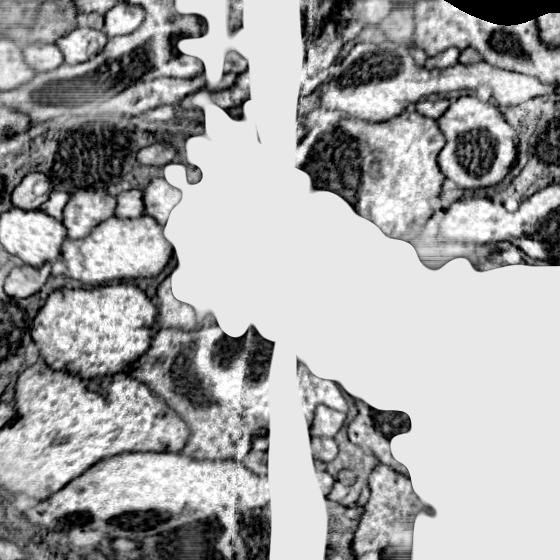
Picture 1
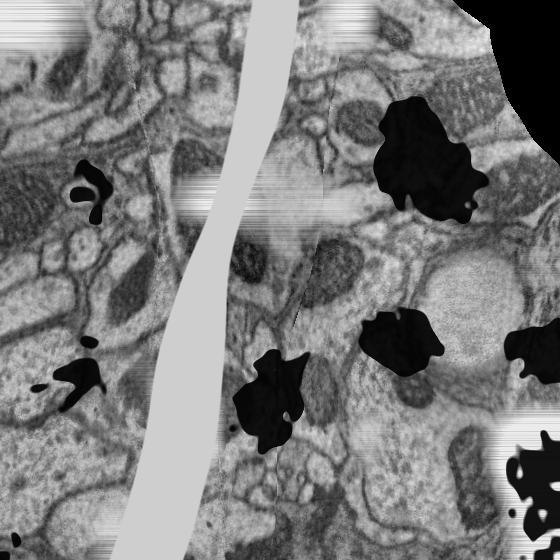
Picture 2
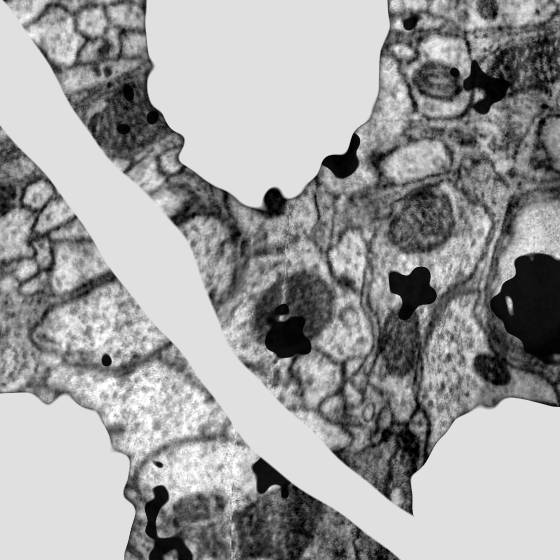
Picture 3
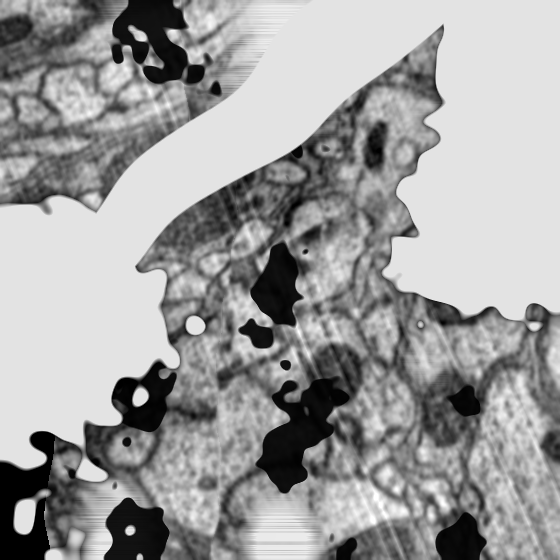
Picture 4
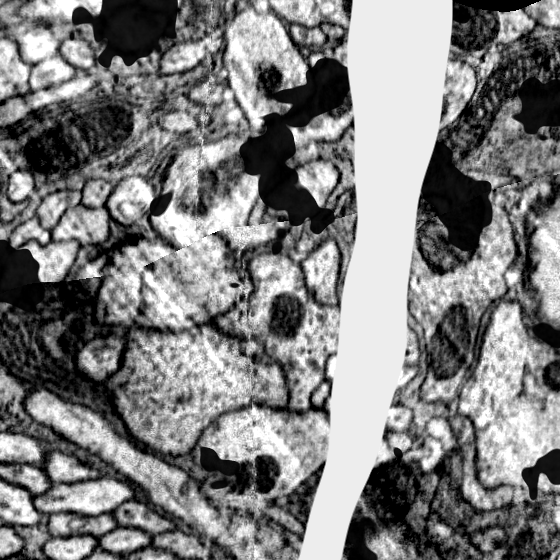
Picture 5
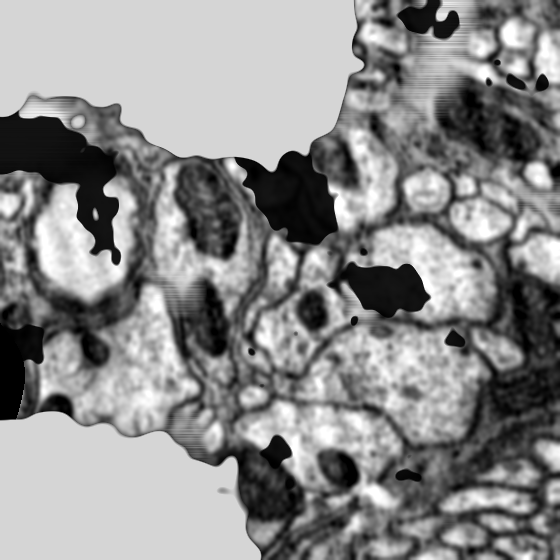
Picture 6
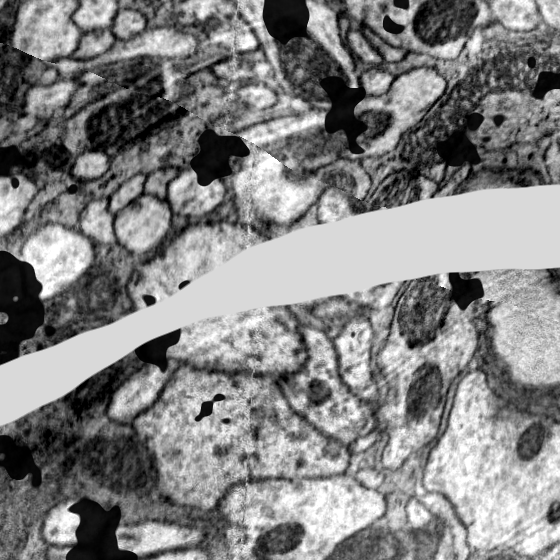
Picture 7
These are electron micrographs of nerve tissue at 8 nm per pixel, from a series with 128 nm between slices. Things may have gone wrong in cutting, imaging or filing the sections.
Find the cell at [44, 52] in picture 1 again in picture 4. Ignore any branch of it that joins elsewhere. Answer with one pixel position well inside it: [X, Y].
[115, 74]

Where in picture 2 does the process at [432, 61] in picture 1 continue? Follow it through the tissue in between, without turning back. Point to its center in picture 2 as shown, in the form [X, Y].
[311, 92]

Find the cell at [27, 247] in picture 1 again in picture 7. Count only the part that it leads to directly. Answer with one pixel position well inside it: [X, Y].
[0, 205]

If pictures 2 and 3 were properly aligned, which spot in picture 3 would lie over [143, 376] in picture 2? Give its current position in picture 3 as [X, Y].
[275, 291]

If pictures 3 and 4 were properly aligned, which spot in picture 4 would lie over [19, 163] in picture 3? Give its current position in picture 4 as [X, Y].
[72, 170]

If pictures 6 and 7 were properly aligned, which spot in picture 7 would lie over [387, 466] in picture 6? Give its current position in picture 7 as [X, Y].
[214, 535]

